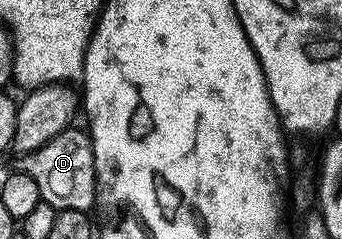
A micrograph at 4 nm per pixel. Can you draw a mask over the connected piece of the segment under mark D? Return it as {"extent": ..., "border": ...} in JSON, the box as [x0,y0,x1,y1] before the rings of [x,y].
{"extent":[18,129,95,212],"border":[[[75,129],[62,130],[56,138],[49,139],[40,150],[24,154],[18,159],[18,169],[37,180],[40,199],[57,212],[87,212],[95,206],[95,153],[91,147],[91,136],[86,129]]]}

